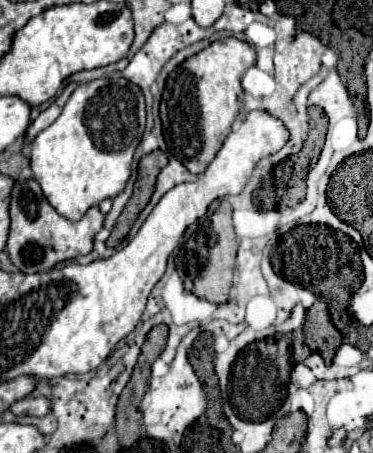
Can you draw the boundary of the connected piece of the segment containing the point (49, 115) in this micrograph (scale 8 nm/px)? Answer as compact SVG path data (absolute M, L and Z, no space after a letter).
M71 82L71 84L67 84L65 86L65 90L61 92L61 96L47 108L47 110L43 110L39 116L37 116L37 120L29 126L29 130L27 130L27 138L25 138L25 144L29 144L43 128L47 128L59 114L61 114L61 110L63 110L63 102L69 98L69 94L75 90L75 84Z

